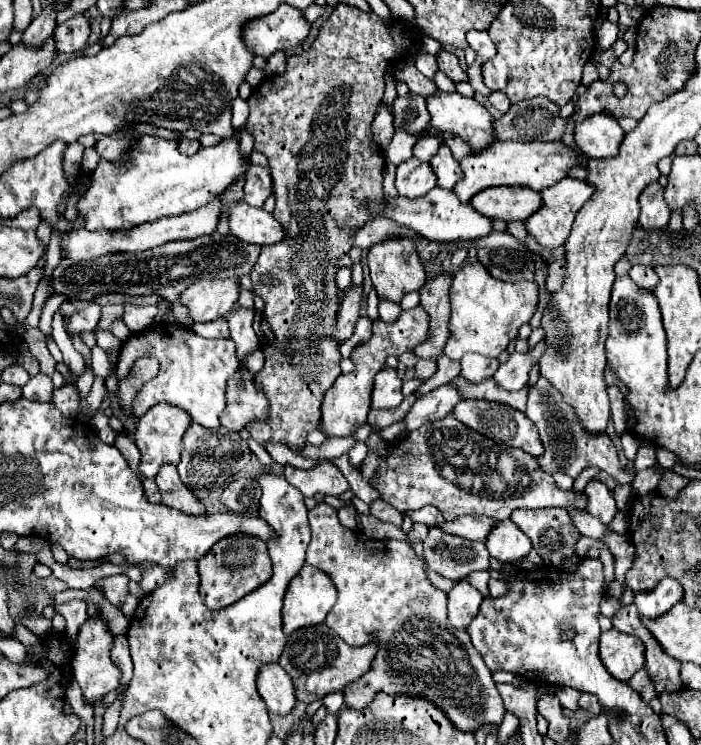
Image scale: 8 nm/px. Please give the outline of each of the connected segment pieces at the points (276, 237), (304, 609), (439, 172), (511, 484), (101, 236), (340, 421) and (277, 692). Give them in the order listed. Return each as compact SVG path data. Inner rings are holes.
M238 202L230 210L230 234L240 238L242 242L252 242L252 244L278 244L282 242L282 224L268 214L262 208L252 208L246 202Z
M304 566L288 584L282 618L284 618L284 632L292 634L302 626L314 626L324 622L326 614L334 606L338 592L334 582L326 572Z
M440 144L436 156L430 158L430 166L434 168L434 174L438 176L438 186L450 190L460 178L462 178L462 170L460 164L454 160L450 148L446 148L446 144Z
M448 412L442 420L434 420L430 424L424 424L422 428L410 432L406 438L388 442L388 456L378 456L376 450L368 450L368 456L364 458L360 466L362 478L378 490L380 498L388 504L392 504L398 512L406 514L412 510L418 510L426 504L436 506L444 520L456 520L458 516L466 514L484 514L494 520L508 520L510 514L518 508L570 508L574 506L580 512L586 512L586 494L576 490L562 490L556 486L554 478L548 472L542 472L540 464L534 456L526 454L524 450L502 446L492 442L490 438L474 432L472 428L462 426L460 420L456 420L454 412Z
M216 196L206 208L198 208L194 212L186 212L180 216L168 216L168 218L160 218L148 224L140 224L136 228L124 230L124 232L104 232L104 230L96 230L96 232L88 232L84 228L70 232L70 234L62 234L62 248L66 250L68 258L72 258L74 262L82 262L88 258L98 258L102 254L110 254L110 252L142 252L142 250L150 250L156 246L162 246L166 242L172 240L194 240L198 236L204 234L212 234L216 232L218 220L222 214L222 198Z
M416 306L408 312L400 312L400 318L392 324L386 324L382 320L376 320L372 324L372 338L358 344L354 352L350 354L350 360L354 362L354 370L350 374L338 376L334 382L334 388L326 392L324 404L322 404L322 428L328 436L350 436L358 426L366 422L368 410L370 410L370 394L372 394L372 384L374 376L386 366L388 356L400 356L402 352L414 350L422 340L430 336L430 314L422 308Z
M266 664L258 672L258 692L262 700L266 702L268 710L280 716L286 716L292 712L296 704L294 696L294 684L290 676L284 672L278 664Z

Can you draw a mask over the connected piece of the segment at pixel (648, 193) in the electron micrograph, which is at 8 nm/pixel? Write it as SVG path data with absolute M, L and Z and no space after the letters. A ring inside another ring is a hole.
M652 182L640 194L640 226L642 228L664 228L670 220L670 208L664 200L664 186L660 182Z

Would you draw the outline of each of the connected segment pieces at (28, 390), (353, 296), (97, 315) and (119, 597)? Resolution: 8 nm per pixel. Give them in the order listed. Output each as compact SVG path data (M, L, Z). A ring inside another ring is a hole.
M38 372L28 380L28 384L22 388L22 396L26 400L38 400L38 402L50 402L52 400L52 378Z
M362 288L350 290L346 300L342 302L338 316L336 316L336 324L334 324L334 340L338 340L338 344L346 342L352 336L354 324L358 320L358 310L360 310L360 300L362 300Z
M95 302L89 303L86 308L82 308L78 314L70 316L68 322L64 324L66 326L66 332L72 336L80 336L82 332L94 332L100 324L100 318L102 318L101 307Z
M116 574L116 576L108 576L102 578L94 584L96 590L100 590L112 604L120 606L124 600L124 594L128 594L128 578L124 574Z

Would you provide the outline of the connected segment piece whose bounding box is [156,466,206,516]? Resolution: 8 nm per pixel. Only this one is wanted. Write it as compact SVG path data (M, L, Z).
M162 466L156 478L156 484L160 488L164 506L180 510L190 516L206 516L204 504L180 482L178 470L174 466Z

